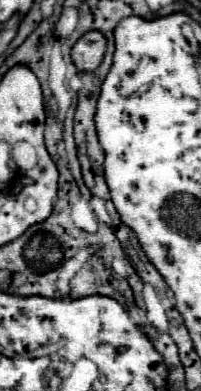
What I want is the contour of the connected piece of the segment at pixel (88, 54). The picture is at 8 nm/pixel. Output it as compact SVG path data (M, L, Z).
M100 31L84 33L72 47L72 63L80 73L96 71L106 51L106 39Z

